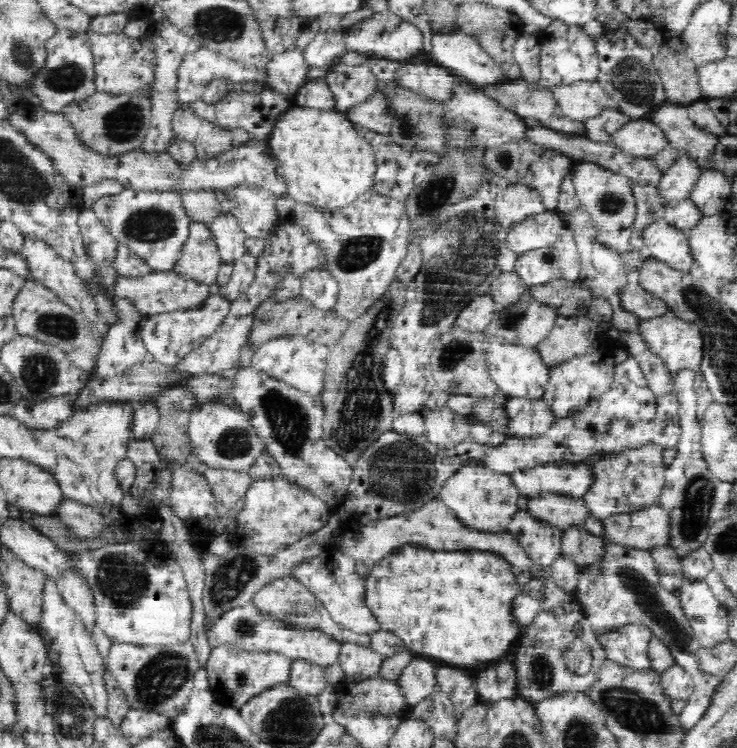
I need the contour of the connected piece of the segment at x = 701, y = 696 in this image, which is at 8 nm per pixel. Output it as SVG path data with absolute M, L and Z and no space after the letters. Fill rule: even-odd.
M607 543L605 562L605 574L601 574L595 568L582 570L580 586L574 595L578 598L584 619L600 638L618 634L620 630L632 626L631 624L643 624L652 631L655 637L664 641L672 651L672 655L675 656L677 665L690 671L695 679L694 694L677 716L682 730L690 730L702 719L704 712L708 709L710 696L716 688L718 678L702 675L700 669L696 667L694 654L699 645L690 629L688 620L684 617L678 595L660 585L649 550ZM580 600L588 600L588 602L580 602Z

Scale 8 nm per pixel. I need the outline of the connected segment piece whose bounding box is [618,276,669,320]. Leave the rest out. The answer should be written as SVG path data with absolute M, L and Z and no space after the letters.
M636 276L628 277L626 284L618 290L618 301L624 311L636 315L639 320L656 318L665 313L669 314L664 302L651 292L644 290Z

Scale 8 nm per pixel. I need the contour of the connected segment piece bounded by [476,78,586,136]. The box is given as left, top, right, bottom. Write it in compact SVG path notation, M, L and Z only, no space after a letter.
M520 78L516 81L506 80L506 82L502 84L483 86L482 88L476 86L476 88L488 92L490 97L498 100L507 110L514 112L517 116L522 118L534 118L540 125L543 125L548 129L580 136L584 136L586 132L586 122L572 119L568 117L567 114L564 114L562 109L560 109L560 106L554 101L551 92L548 92L547 88L531 92L529 86L527 86L524 81L520 81Z

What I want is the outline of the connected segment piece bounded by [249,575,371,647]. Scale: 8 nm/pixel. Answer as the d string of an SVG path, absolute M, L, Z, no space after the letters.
M286 576L279 581L269 582L262 586L260 590L252 596L249 602L256 608L256 611L263 617L284 623L287 628L308 631L321 631L328 634L331 638L338 640L340 643L352 643L371 647L371 636L368 633L358 633L344 629L339 625L330 612L324 607L324 604L312 592L308 591L308 587L304 587L300 582L296 581L292 576Z

